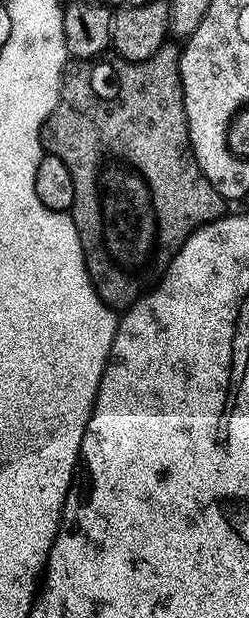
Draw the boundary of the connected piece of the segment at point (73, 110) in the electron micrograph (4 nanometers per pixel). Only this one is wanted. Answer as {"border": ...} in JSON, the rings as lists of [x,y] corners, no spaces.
{"border":[[[164,45],[159,48],[157,53],[153,53],[153,57],[149,57],[145,61],[128,63],[125,59],[116,58],[112,67],[102,67],[102,62],[99,61],[92,63],[87,61],[72,62],[63,73],[59,88],[59,103],[47,118],[46,123],[43,124],[41,138],[44,148],[50,154],[61,157],[61,161],[65,161],[65,169],[69,169],[69,177],[73,177],[75,192],[73,193],[73,205],[69,214],[79,234],[87,272],[91,274],[91,284],[95,286],[95,292],[112,309],[132,307],[139,298],[147,294],[159,282],[163,272],[171,264],[171,260],[183,247],[184,241],[204,223],[221,219],[225,214],[225,208],[223,208],[225,201],[221,197],[221,193],[217,193],[217,189],[213,189],[211,182],[203,175],[191,148],[187,114],[183,104],[183,86],[179,80],[179,52],[178,46]]]}

